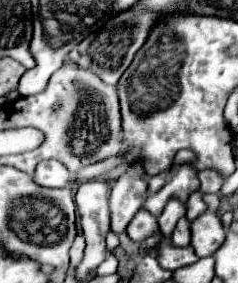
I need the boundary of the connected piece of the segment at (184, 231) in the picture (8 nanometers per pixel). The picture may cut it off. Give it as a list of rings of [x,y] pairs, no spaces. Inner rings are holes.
[[[182,217],[180,221],[178,221],[178,225],[176,225],[176,229],[174,229],[174,233],[172,233],[172,243],[176,245],[176,247],[184,247],[184,245],[190,245],[190,221],[186,219],[186,217]]]

